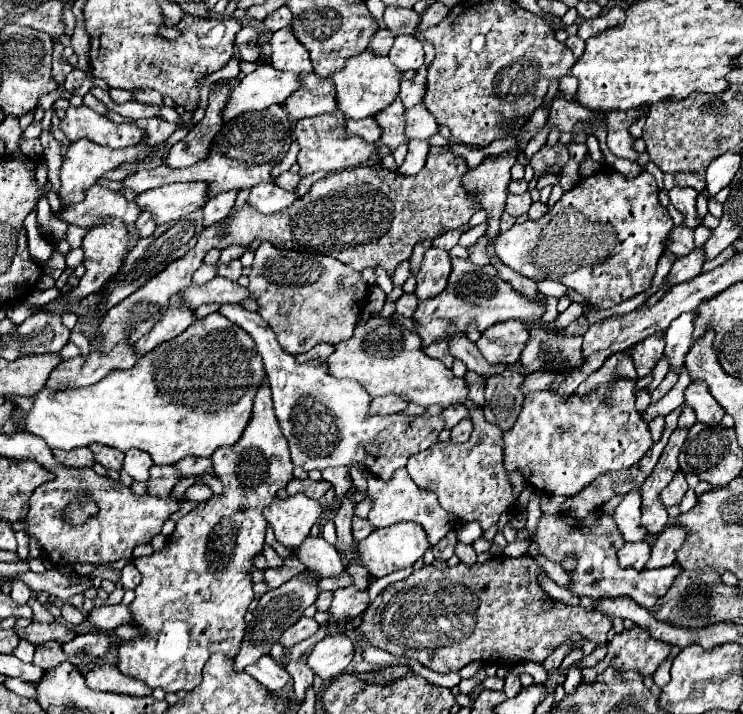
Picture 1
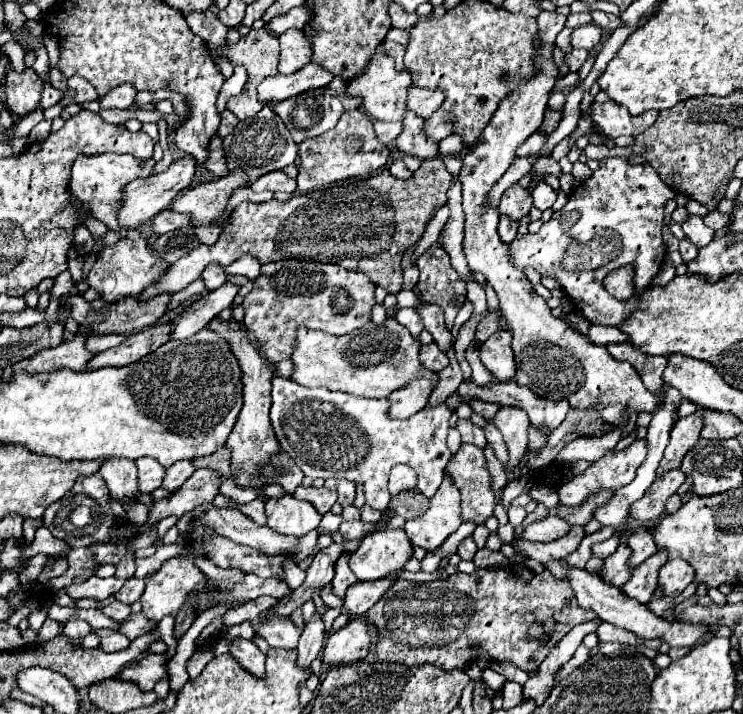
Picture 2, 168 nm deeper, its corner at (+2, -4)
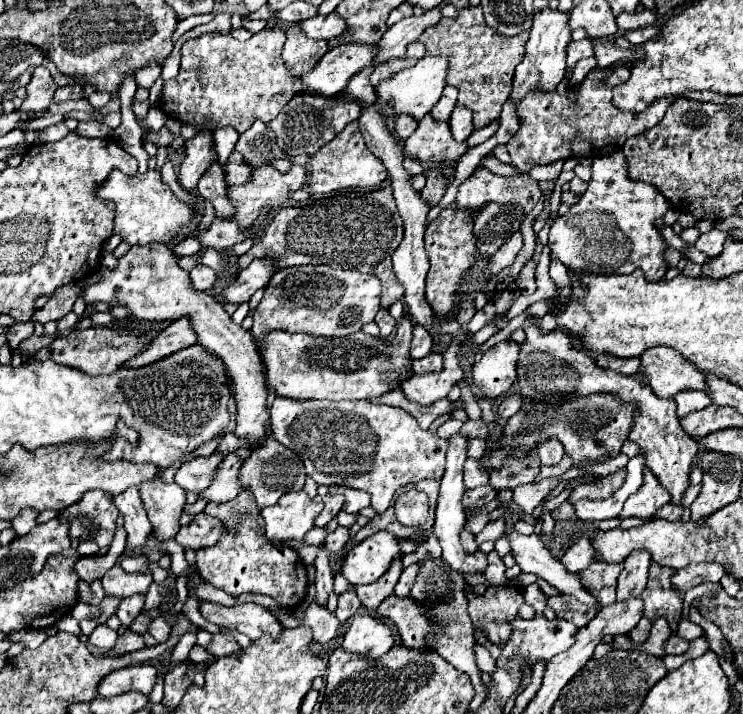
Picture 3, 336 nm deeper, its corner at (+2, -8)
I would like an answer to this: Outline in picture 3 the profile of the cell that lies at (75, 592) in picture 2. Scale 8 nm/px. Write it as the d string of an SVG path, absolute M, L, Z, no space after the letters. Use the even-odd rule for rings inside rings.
M119 563L113 566L113 572L101 578L103 590L107 596L117 596L117 598L125 598L125 596L133 596L133 594L145 594L149 584L151 584L151 572L145 574L127 574Z

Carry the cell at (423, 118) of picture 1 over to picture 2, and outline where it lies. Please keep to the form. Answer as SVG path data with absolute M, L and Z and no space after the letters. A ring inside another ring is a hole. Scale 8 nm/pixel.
M437 110L429 120L427 120L427 136L431 136L433 140L443 140L447 136L453 134L453 114L451 112L441 112Z

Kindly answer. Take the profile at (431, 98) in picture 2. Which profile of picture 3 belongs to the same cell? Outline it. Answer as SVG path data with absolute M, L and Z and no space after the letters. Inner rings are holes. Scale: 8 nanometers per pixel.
M445 86L443 94L441 94L441 98L439 98L439 102L431 108L429 116L431 116L433 120L437 120L437 122L449 120L451 112L453 112L453 108L455 108L455 102L457 102L457 88Z

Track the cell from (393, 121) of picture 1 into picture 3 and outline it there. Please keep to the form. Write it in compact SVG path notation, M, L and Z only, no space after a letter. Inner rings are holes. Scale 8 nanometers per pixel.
M423 116L417 130L403 142L403 150L415 160L443 164L457 160L465 154L467 146L451 138L447 122L435 122L431 116Z

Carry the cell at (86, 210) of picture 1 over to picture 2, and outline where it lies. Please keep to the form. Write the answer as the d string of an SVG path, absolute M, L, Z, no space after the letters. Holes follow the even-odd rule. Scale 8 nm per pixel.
M191 156L181 158L177 162L173 162L165 172L149 176L145 180L133 180L131 184L125 186L125 196L123 196L123 204L119 208L119 220L121 220L121 228L137 228L139 224L147 222L151 216L157 216L157 212L169 208L169 204L177 198L179 192L183 192L185 188L191 186L195 178L195 160Z

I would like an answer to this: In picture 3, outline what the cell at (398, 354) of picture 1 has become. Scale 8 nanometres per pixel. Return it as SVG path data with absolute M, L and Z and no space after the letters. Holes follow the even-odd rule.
M403 316L397 324L391 340L355 332L343 338L315 338L309 334L269 332L263 344L259 344L267 386L275 388L277 396L289 396L297 400L327 398L327 400L373 400L387 392L393 392L407 380L411 372L411 330L413 322Z

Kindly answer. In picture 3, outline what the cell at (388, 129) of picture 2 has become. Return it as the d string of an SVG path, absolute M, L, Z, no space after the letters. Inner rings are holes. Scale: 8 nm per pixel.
M397 116L395 120L395 134L397 138L405 140L413 134L413 128L417 128L417 120L413 120L411 116Z

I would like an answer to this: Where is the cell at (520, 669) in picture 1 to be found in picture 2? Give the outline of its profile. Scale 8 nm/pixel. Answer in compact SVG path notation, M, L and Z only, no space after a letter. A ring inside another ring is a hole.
M583 644L579 646L576 650L573 657L565 663L557 672L556 683L561 682L563 679L567 678L574 669L579 668L582 666L589 658L590 650L586 648Z

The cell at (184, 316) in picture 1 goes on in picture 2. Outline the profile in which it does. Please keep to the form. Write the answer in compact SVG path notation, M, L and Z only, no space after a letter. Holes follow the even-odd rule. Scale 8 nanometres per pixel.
M225 282L221 288L207 292L203 298L189 304L189 308L183 308L181 312L177 312L171 338L185 340L185 338L193 336L197 330L205 328L213 316L217 316L221 310L225 310L233 304L233 298L237 296L239 288L241 286L237 286L237 284Z

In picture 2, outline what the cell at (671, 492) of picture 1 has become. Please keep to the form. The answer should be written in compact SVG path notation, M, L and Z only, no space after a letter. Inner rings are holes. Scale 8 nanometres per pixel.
M675 468L671 472L665 472L665 476L657 478L643 498L631 504L631 516L639 522L655 522L661 516L665 516L665 502L671 494L677 492L677 488L685 482L685 474Z

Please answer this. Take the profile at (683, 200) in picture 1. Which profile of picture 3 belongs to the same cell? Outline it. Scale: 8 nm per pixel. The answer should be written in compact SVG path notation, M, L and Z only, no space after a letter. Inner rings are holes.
M711 230L707 234L701 234L695 242L695 248L705 252L707 256L717 256L723 248L723 242L727 238L727 232L721 232L721 230Z

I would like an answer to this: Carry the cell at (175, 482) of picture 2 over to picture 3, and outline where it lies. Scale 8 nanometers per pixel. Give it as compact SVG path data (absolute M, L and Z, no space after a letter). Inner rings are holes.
M211 454L207 458L199 456L199 458L193 458L189 462L185 462L177 474L175 474L175 482L187 490L187 492L195 492L199 494L201 490L205 490L213 478L213 472L217 468L217 464L223 460L223 456L219 454Z

